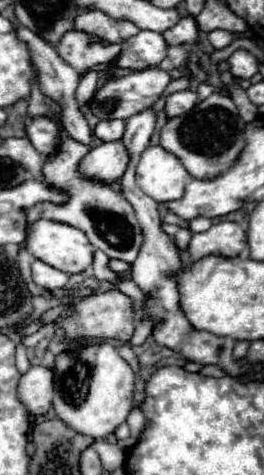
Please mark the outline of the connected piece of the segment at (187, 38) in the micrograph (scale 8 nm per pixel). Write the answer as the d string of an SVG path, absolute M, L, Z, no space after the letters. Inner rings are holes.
M184 16L174 28L166 30L162 36L172 46L178 46L178 44L196 44L200 40L200 32L198 32L196 20L192 16Z

